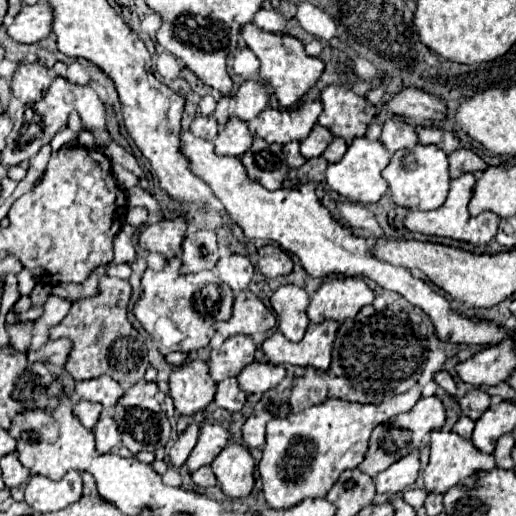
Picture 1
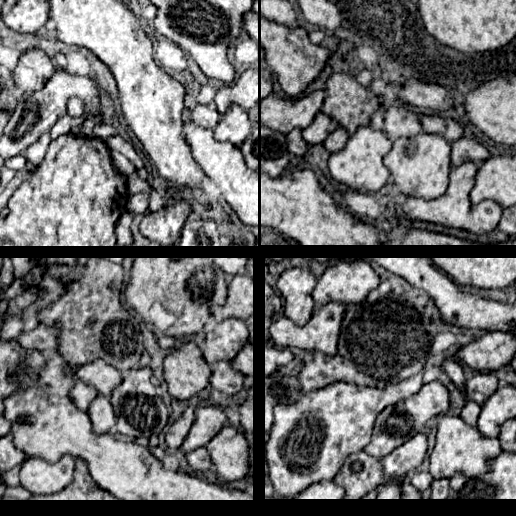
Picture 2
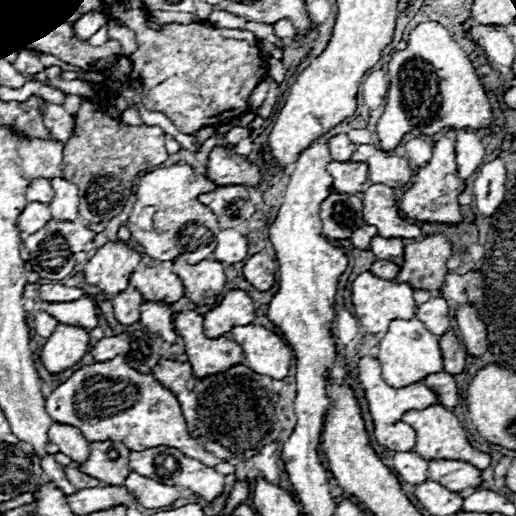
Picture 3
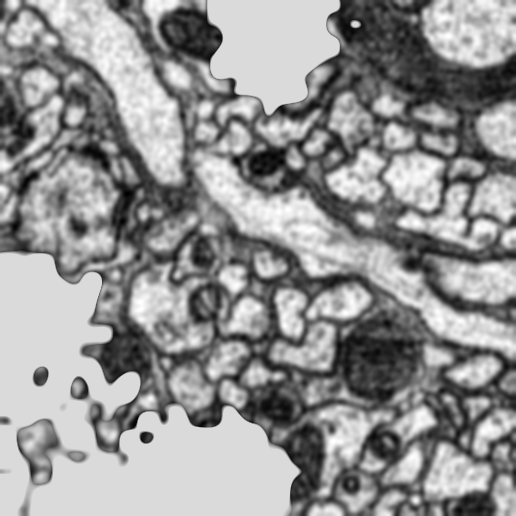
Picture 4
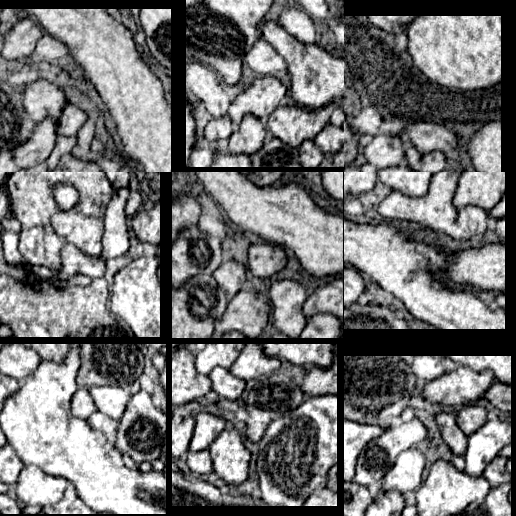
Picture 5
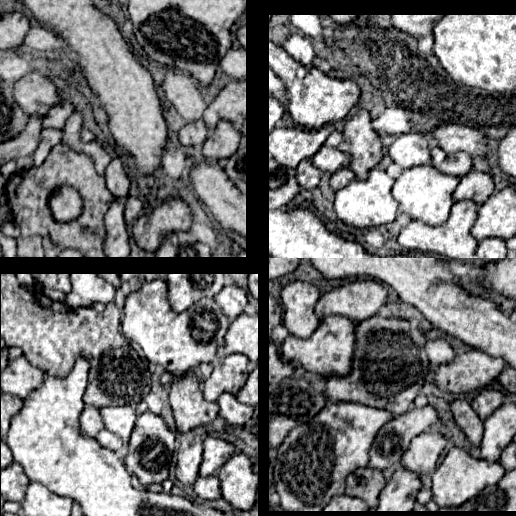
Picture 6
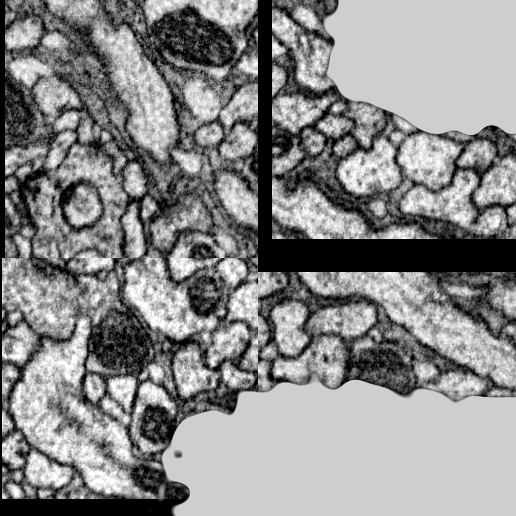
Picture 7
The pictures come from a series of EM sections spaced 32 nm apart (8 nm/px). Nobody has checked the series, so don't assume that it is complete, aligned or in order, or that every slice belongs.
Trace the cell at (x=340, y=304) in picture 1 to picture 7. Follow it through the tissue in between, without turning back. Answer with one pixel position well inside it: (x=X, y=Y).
(x=351, y=319)

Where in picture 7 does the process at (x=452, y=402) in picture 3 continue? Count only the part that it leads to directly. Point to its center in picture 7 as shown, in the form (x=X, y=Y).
(x=481, y=154)

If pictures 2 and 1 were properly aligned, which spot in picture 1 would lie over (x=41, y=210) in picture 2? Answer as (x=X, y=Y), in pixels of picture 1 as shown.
(x=41, y=222)

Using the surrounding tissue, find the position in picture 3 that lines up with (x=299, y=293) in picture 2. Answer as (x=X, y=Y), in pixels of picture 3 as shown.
(x=231, y=315)

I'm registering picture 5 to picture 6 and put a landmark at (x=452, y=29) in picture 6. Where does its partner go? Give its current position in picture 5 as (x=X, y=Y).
(x=427, y=29)

